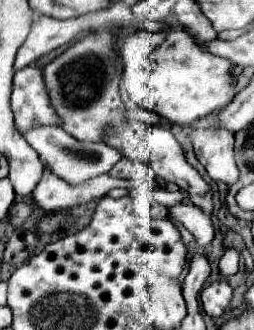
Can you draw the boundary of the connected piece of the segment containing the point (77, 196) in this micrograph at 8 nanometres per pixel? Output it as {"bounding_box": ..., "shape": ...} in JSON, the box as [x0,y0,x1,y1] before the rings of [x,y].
{"bounding_box":[33,169,131,215],"shape":[[[45,169],[43,179],[33,191],[33,203],[43,215],[53,215],[59,211],[69,211],[77,205],[85,205],[89,201],[97,201],[109,193],[113,187],[131,187],[131,181],[115,179],[111,175],[99,175],[83,185],[69,185],[49,169]]]}

